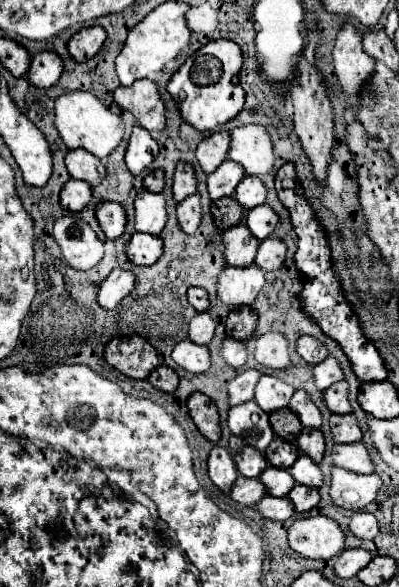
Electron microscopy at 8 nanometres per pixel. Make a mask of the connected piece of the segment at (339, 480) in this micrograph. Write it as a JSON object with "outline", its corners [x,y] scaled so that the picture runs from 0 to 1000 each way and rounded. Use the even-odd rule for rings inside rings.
{"outline":[[[835,796],[830,809],[835,809],[835,816],[830,816],[825,843],[835,847],[845,864],[860,864],[875,871],[900,871],[920,857],[940,853],[945,836],[960,826],[960,819],[945,806],[895,809],[885,802]]]}

